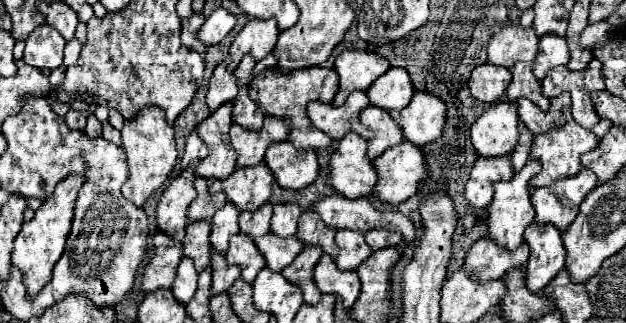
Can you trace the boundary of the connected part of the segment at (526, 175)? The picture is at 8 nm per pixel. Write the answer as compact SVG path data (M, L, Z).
M530 160L510 182L500 182L494 188L494 198L488 206L488 236L496 240L500 246L508 250L516 250L522 244L522 236L528 224L534 222L534 212L532 212L532 200L530 200L530 180L540 172L540 162Z

